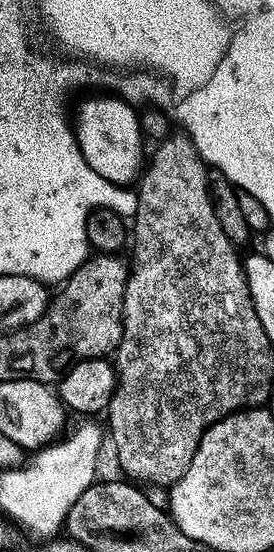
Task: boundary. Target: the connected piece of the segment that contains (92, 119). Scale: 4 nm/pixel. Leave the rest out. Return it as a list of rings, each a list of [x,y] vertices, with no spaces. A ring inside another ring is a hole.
[[[102,98],[106,99],[86,99],[79,105],[78,123],[76,119],[73,124],[74,133],[78,136],[78,144],[88,165],[92,165],[92,169],[100,173],[100,177],[113,183],[133,184],[144,167],[144,136],[139,112],[125,98]]]

